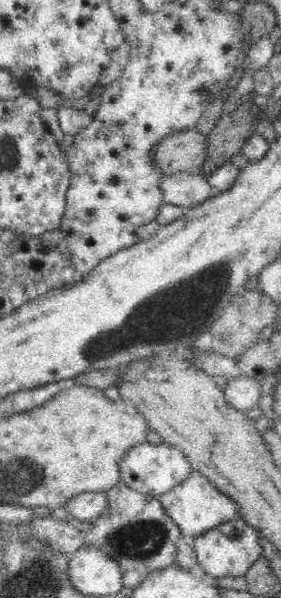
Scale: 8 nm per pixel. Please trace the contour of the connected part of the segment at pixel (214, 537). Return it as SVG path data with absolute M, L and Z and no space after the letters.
M240 517L218 524L210 531L196 536L193 548L197 563L215 579L225 575L245 575L250 566L262 555L259 534Z

